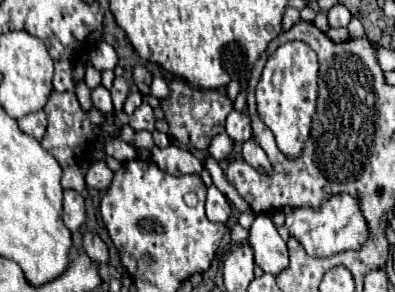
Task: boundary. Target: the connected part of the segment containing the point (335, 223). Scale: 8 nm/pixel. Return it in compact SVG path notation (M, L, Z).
M336 195L332 197L324 207L320 209L294 209L286 217L286 227L292 237L296 237L312 257L330 257L332 253L340 253L344 249L358 249L366 237L368 237L368 227L366 221L356 205L356 199L350 195Z

